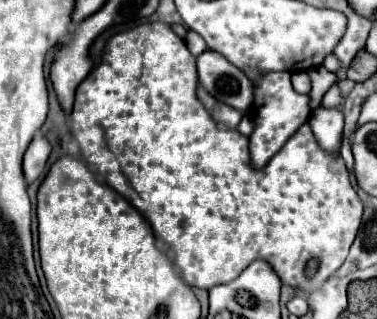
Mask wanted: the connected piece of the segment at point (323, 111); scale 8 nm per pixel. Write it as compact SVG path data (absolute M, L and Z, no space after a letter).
M317 107L309 119L309 125L323 149L327 151L339 149L339 139L343 131L341 107Z

